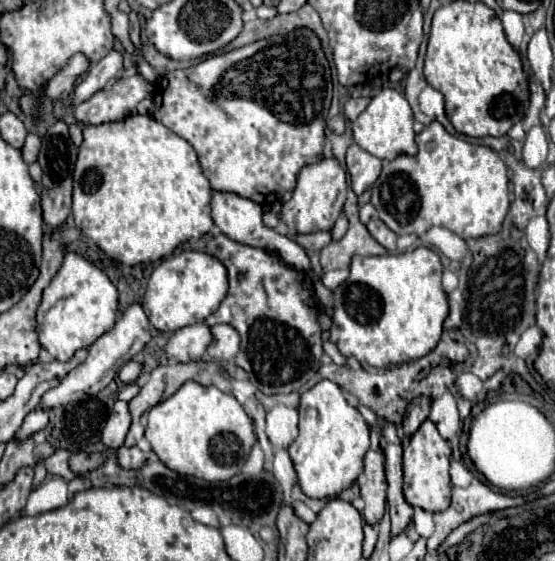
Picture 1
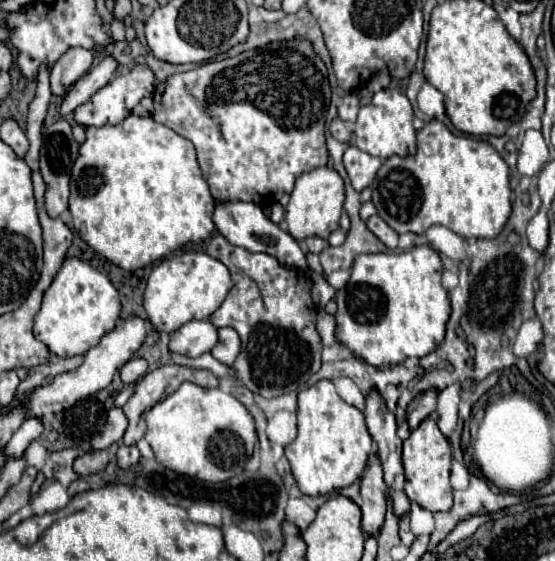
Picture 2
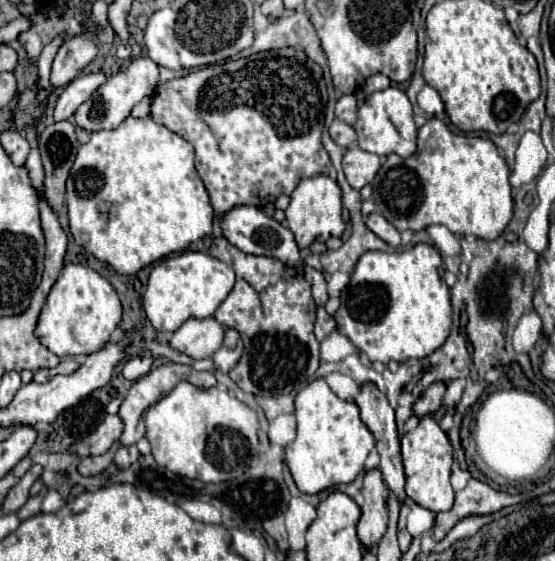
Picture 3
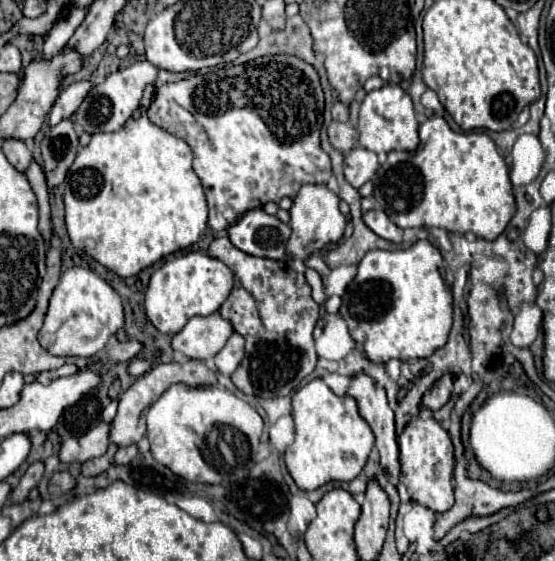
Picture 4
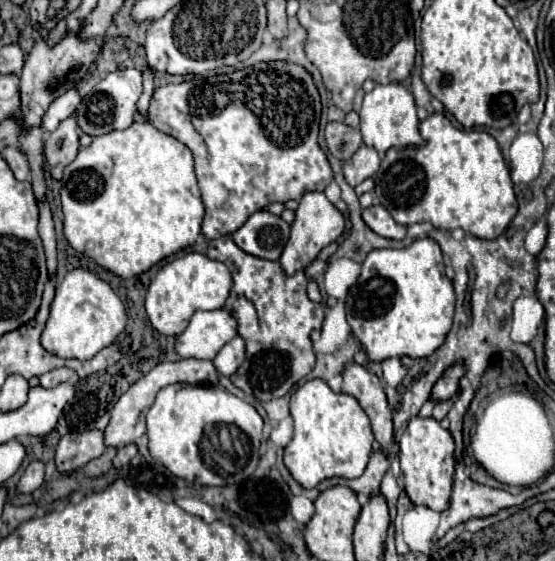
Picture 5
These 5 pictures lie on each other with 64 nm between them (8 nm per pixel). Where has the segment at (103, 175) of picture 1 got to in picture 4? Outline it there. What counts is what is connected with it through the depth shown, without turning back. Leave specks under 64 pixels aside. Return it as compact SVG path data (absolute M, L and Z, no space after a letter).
M146 113L138 120L128 120L118 132L94 134L90 144L78 150L62 186L70 242L122 278L136 276L160 258L194 244L206 230L208 206L202 184L192 170L190 146L154 126Z

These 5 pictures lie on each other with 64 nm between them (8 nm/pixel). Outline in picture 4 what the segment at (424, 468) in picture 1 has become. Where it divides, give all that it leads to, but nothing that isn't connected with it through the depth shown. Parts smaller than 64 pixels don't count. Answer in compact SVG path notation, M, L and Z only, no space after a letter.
M416 418L400 434L400 466L402 482L408 488L410 498L434 512L446 512L454 504L452 472L454 472L454 446L448 432L434 420Z

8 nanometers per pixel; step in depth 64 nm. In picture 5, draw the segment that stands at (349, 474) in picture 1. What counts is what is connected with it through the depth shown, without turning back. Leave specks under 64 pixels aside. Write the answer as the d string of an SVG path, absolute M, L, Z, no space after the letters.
M310 380L292 394L290 414L294 418L294 438L284 450L284 464L298 484L314 488L326 478L362 476L372 454L374 434L356 398L332 392L324 380Z

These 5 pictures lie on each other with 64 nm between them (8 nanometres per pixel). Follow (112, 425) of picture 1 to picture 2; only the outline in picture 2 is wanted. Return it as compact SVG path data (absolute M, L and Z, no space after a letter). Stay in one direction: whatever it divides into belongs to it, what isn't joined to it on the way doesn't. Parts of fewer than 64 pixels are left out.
M112 408L108 412L106 424L100 428L100 432L92 438L92 450L106 450L114 442L120 442L128 426L128 418L120 408Z

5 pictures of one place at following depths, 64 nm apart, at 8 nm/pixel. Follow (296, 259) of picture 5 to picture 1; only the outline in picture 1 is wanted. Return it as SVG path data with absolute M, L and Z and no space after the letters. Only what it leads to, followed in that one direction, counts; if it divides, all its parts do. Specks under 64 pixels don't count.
M324 158L322 162L304 166L298 184L292 192L292 200L282 204L280 220L288 226L292 234L310 234L320 230L332 230L336 218L342 214L342 206L346 202L346 174L340 168L336 158Z

